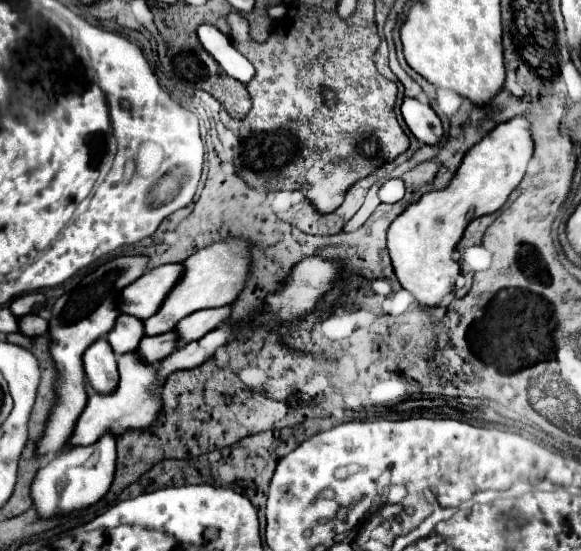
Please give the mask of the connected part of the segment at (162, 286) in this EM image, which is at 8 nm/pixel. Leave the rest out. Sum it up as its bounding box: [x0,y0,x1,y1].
[120,264,182,320]

